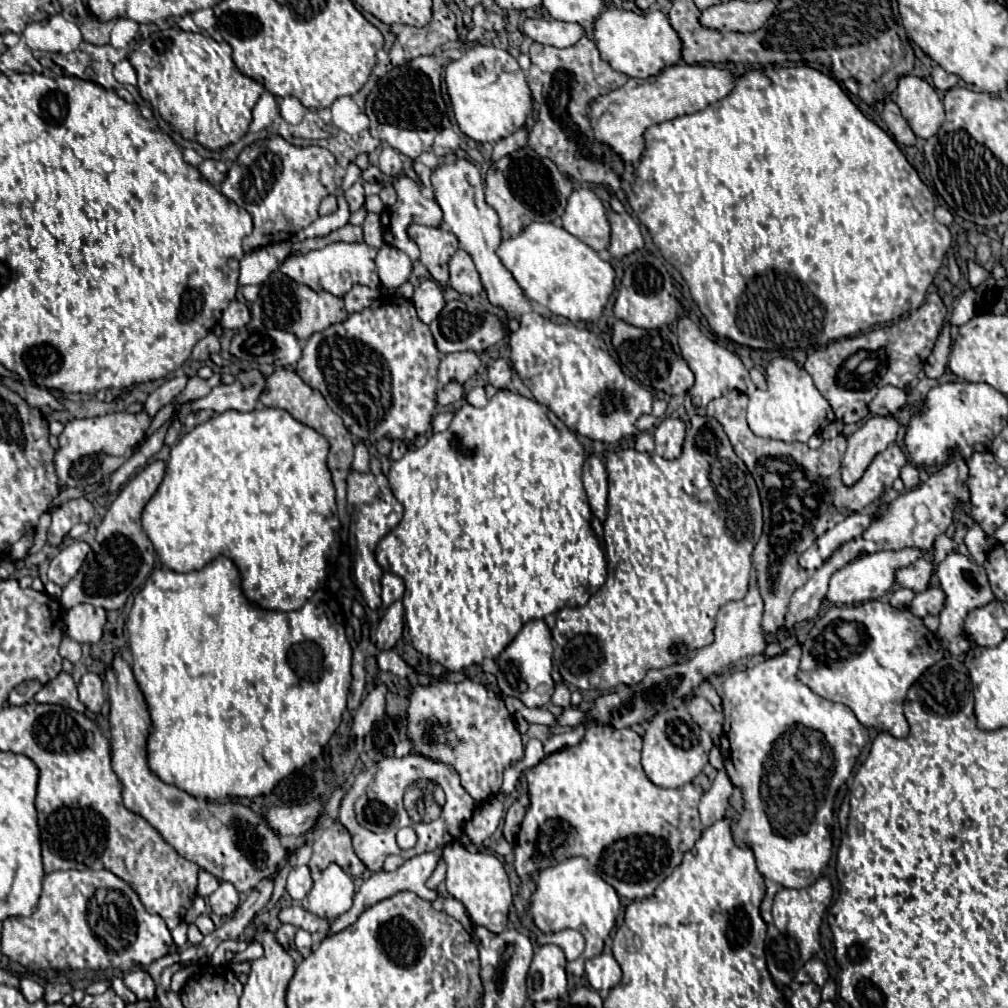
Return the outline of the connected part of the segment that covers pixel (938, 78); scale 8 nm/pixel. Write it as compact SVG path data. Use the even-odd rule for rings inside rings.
M935 66L935 68L933 68L931 78L933 78L935 88L939 88L939 90L943 90L943 92L959 84L959 78L957 78L957 76L953 76L953 74L947 74L941 66Z

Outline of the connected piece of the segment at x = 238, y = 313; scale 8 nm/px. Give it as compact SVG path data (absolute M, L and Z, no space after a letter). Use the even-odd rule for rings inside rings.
M233 300L229 304L229 308L223 312L223 318L221 318L221 326L231 328L231 330L245 328L249 322L251 322L251 312L249 312L247 304L237 302L237 300Z

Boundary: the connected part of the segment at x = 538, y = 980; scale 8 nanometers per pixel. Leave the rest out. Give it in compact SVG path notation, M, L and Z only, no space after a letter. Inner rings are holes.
M541 946L531 962L527 974L527 996L531 1002L563 998L567 994L565 954L559 946Z

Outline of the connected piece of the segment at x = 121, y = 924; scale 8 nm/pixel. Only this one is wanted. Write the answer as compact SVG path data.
M65 870L47 874L37 912L29 918L17 916L5 920L1 934L3 954L27 970L129 970L165 956L171 946L173 938L165 920L149 914L137 892L109 870Z

